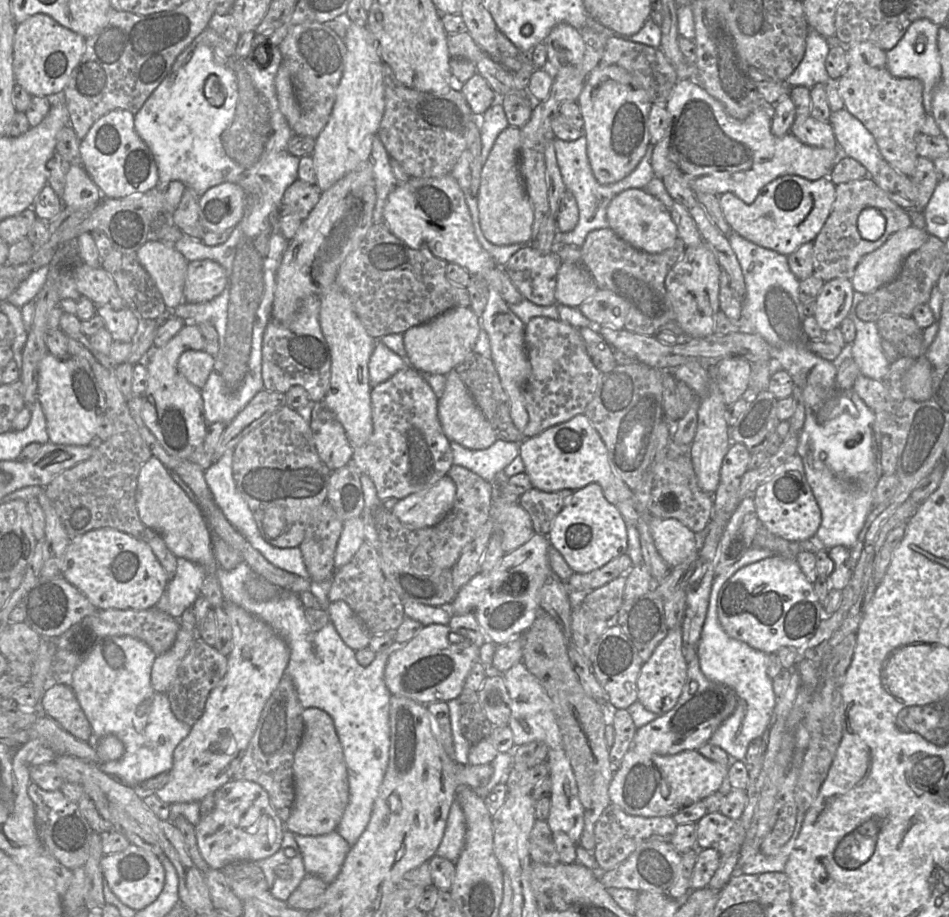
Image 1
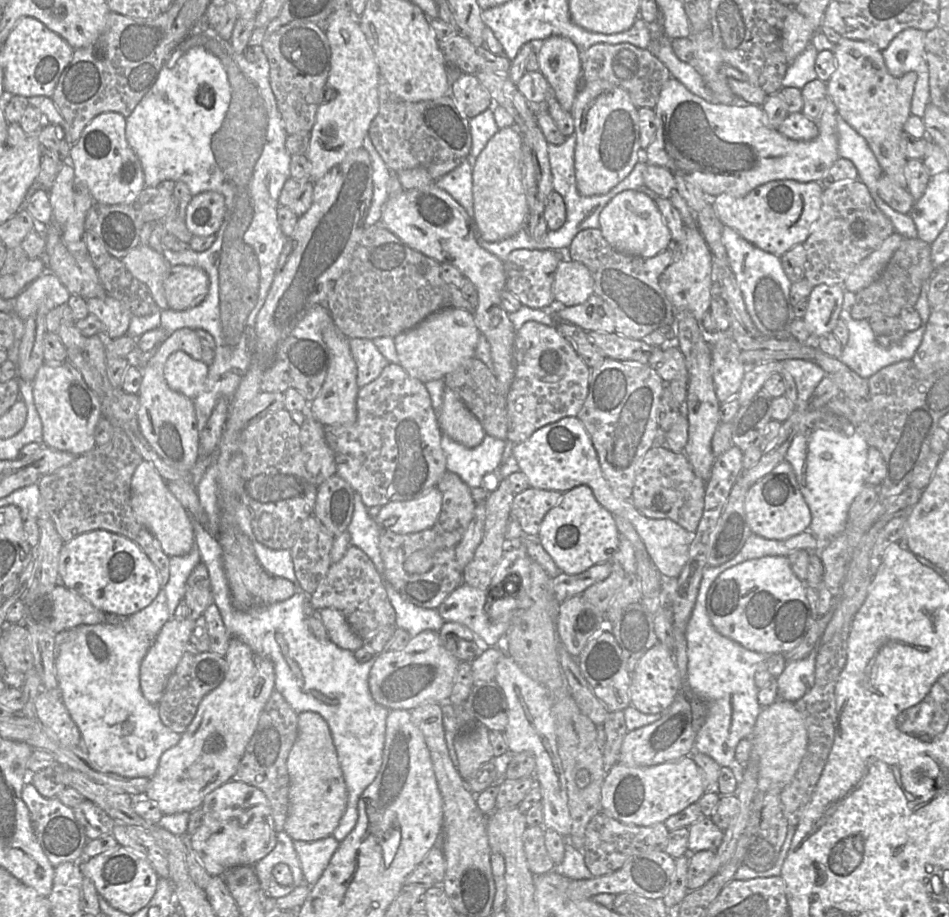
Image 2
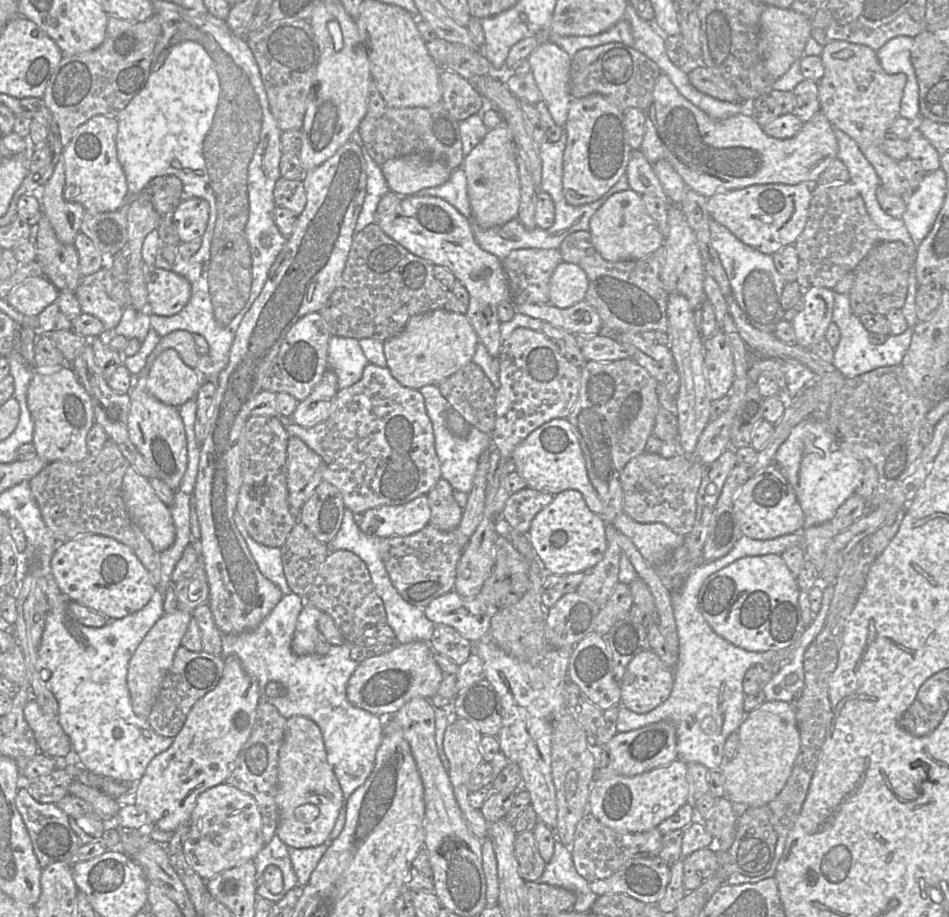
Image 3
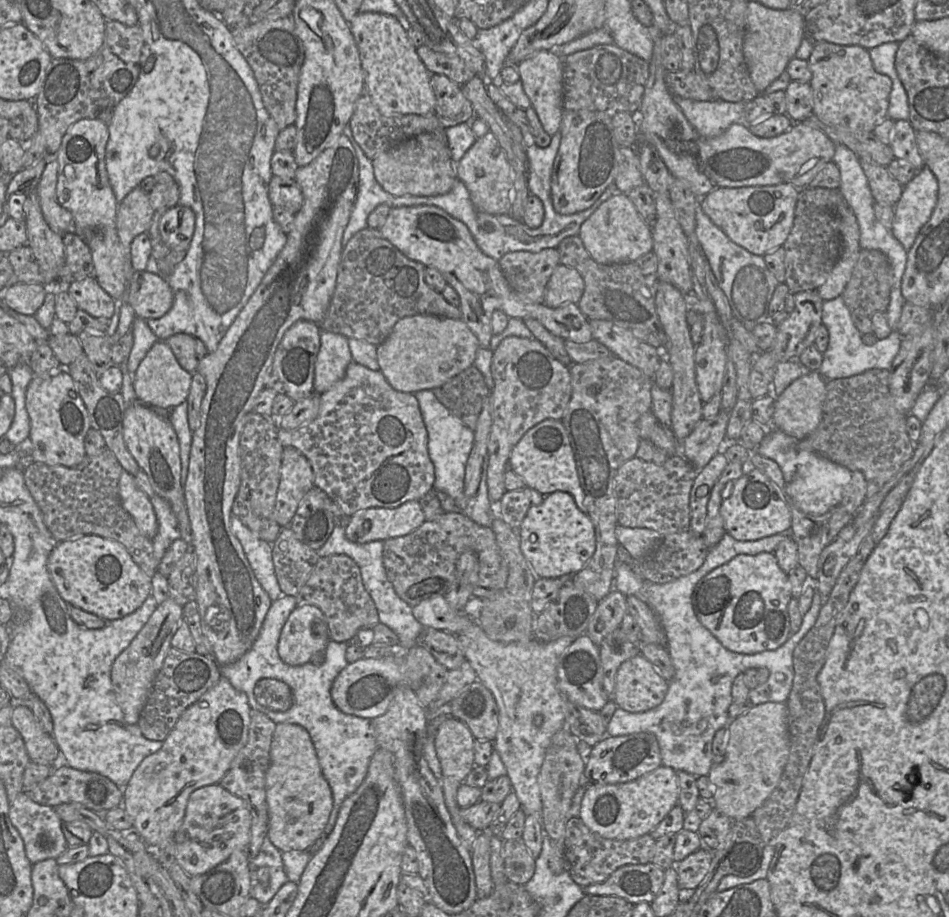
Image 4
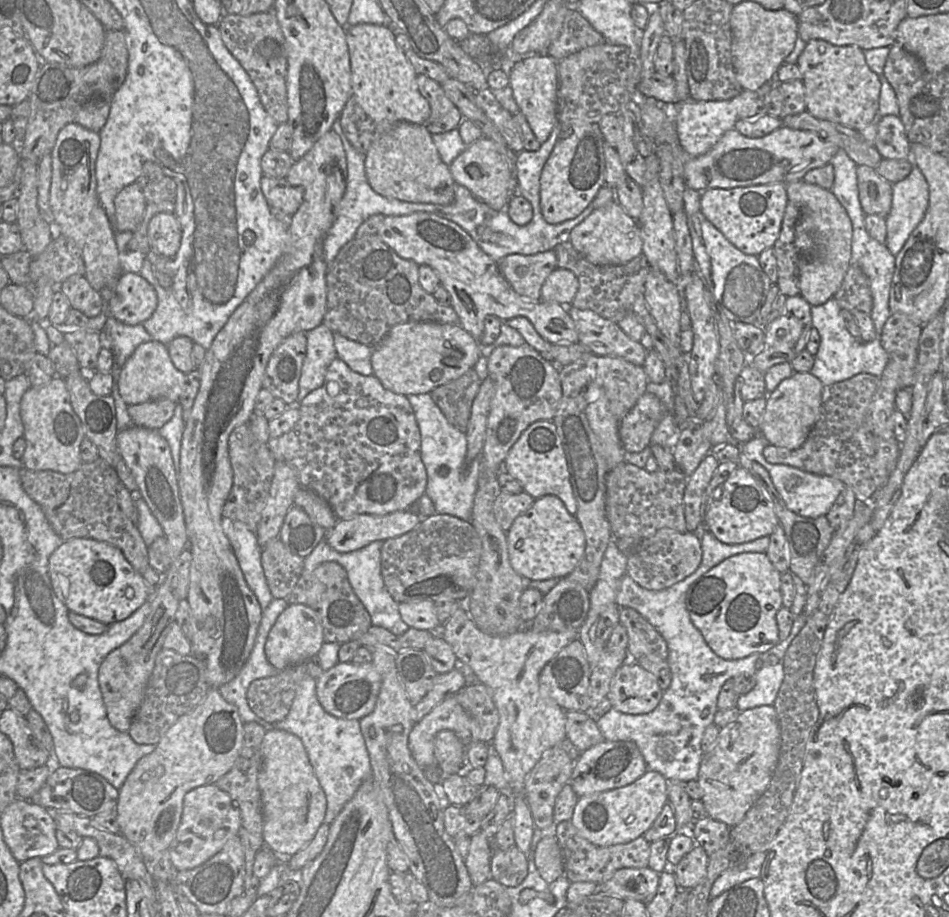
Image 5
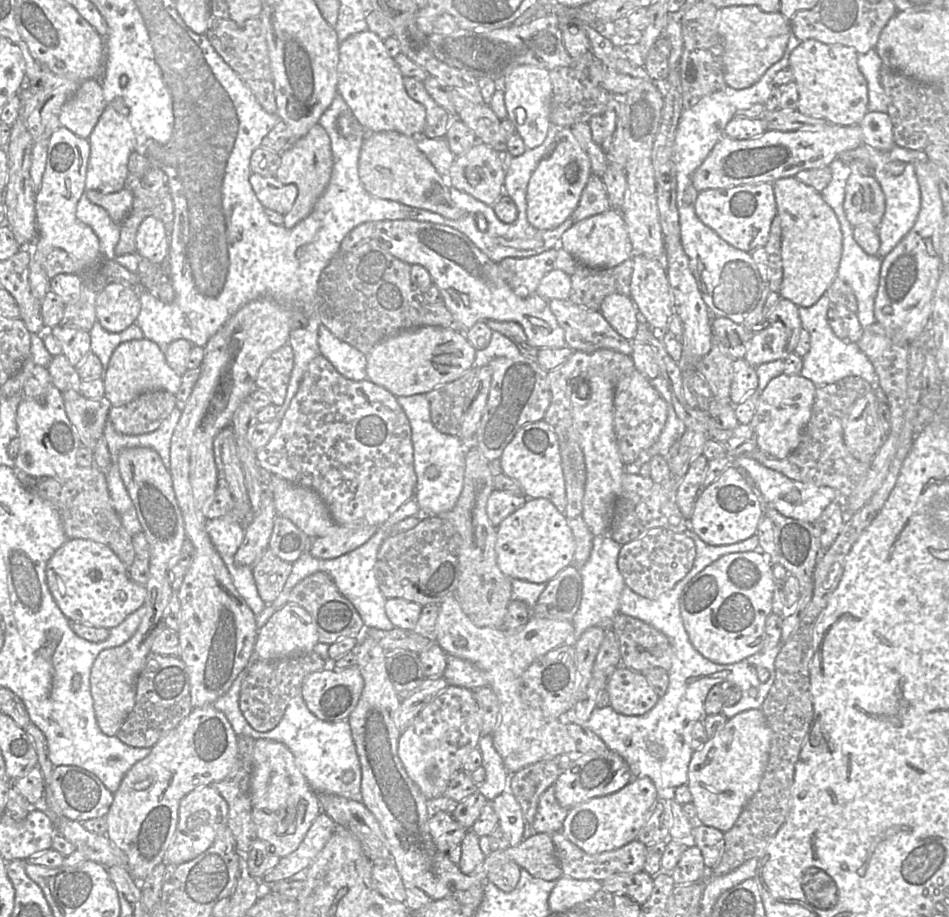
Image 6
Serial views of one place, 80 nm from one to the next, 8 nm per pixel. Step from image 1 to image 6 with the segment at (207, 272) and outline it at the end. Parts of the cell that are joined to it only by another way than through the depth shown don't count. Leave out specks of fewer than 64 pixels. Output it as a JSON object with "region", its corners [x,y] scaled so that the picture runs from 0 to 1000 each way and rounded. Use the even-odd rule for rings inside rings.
{"region":[[[117,309],[100,325],[101,352],[114,362],[129,362],[141,353],[148,338],[148,320],[143,313]]]}

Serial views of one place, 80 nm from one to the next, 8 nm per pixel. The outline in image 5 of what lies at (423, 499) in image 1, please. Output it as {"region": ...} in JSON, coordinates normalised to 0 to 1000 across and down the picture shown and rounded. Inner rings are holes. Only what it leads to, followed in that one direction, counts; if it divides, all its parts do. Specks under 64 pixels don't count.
{"region":[[[435,555],[407,562],[379,561],[357,567],[344,582],[344,591],[358,603],[380,599],[393,590],[406,590],[437,577],[445,564]]]}

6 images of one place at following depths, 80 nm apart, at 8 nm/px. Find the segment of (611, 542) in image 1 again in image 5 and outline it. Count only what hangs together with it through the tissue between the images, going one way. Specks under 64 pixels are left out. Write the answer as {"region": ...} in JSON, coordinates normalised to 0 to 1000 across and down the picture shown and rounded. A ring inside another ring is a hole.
{"region":[[[584,540],[565,544],[560,554],[543,566],[534,579],[534,592],[538,617],[555,634],[600,628],[613,610],[617,597],[611,570]]]}

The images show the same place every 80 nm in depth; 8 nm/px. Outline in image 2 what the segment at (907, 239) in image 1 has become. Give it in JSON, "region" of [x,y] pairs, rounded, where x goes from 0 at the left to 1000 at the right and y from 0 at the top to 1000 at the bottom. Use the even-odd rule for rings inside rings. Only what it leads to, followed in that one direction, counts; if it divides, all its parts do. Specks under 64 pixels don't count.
{"region":[[[942,253],[916,279],[910,281],[887,310],[890,316],[901,318],[920,309],[954,260]]]}

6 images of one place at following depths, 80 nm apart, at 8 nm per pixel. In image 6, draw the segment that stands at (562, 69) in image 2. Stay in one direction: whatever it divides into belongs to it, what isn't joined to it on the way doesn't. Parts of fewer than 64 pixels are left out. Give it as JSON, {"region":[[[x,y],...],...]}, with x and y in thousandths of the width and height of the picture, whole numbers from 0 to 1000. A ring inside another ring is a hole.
{"region":[[[548,71],[531,84],[531,89],[534,130],[550,150],[555,164],[569,159],[574,154],[580,140],[584,137],[580,129],[582,109],[580,77],[563,71]]]}

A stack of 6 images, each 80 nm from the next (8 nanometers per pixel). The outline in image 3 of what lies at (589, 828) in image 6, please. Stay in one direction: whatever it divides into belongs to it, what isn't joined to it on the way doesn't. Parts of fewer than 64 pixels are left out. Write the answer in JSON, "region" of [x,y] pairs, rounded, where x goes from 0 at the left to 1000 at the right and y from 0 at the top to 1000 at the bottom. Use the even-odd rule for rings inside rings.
{"region":[[[713,828],[702,835],[668,845],[629,845],[623,859],[620,887],[652,908],[673,908],[692,902],[725,875],[725,832]]]}

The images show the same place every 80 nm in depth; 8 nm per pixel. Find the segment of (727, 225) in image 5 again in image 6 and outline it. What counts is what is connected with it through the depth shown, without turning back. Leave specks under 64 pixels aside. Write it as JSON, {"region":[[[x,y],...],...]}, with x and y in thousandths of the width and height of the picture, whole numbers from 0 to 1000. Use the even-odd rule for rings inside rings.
{"region":[[[813,200],[785,201],[770,205],[738,208],[732,220],[732,232],[738,241],[764,264],[784,275],[805,270],[818,236],[819,226]]]}

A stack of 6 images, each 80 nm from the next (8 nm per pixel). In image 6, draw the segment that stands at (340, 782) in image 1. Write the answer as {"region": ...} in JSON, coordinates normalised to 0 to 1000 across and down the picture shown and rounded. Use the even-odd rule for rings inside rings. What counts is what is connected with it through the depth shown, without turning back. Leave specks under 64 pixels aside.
{"region":[[[287,807],[269,809],[262,864],[271,914],[283,921],[295,936],[315,924],[339,885],[334,865],[316,842],[307,819],[299,811]]]}

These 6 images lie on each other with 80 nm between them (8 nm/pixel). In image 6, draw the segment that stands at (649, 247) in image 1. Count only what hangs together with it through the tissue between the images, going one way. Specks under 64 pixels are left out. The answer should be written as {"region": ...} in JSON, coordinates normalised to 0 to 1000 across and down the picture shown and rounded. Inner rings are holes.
{"region":[[[646,227],[605,244],[593,254],[588,268],[613,288],[628,293],[646,292],[668,277],[656,236]]]}

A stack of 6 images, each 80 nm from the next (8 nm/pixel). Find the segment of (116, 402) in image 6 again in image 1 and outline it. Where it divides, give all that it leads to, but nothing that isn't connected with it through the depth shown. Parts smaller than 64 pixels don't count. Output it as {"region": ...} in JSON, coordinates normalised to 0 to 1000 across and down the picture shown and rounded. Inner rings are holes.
{"region":[[[196,382],[187,395],[187,402],[201,419],[213,424],[226,399],[227,389],[215,382]]]}

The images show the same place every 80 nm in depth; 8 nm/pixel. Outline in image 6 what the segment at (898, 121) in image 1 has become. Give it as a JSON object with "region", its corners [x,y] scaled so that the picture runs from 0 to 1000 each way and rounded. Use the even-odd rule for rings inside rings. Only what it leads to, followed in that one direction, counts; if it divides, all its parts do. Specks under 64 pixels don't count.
{"region":[[[845,45],[831,61],[842,108],[840,121],[887,137],[905,136],[915,119],[914,88],[904,73],[904,58],[895,50]],[[899,188],[893,196],[888,228],[895,243],[901,249],[920,246],[925,249],[933,232],[933,213],[920,191]]]}

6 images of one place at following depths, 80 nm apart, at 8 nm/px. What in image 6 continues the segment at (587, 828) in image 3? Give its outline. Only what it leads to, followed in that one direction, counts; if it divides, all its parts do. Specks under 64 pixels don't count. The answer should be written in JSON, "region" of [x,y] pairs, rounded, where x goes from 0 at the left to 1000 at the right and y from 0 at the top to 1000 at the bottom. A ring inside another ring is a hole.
{"region":[[[591,905],[582,909],[586,933],[588,936],[592,954],[602,959],[617,960],[626,959],[631,962],[653,952],[671,952],[678,949],[681,932],[681,921],[671,915],[662,920],[631,931],[619,931],[608,921],[599,916]]]}

